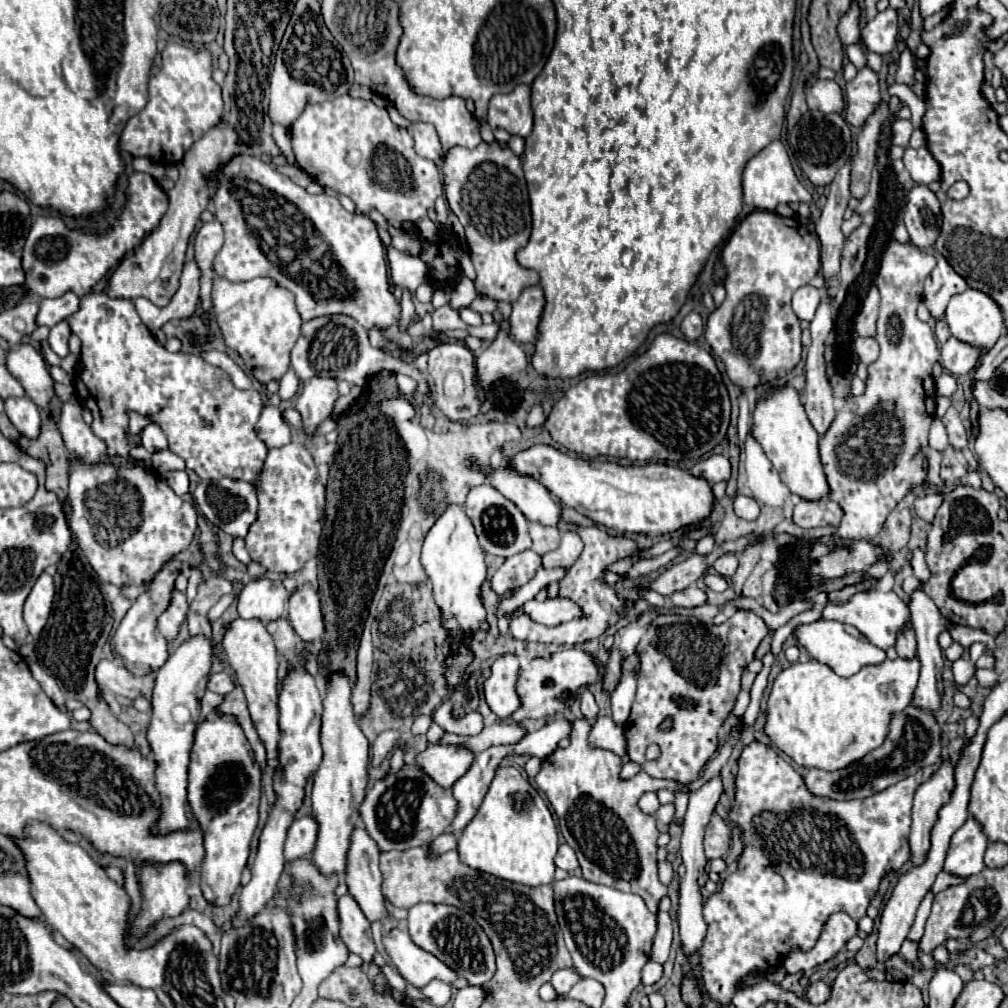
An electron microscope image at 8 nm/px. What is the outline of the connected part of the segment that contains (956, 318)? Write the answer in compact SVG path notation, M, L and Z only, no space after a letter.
M967 288L965 292L955 294L949 300L945 320L955 338L959 338L961 342L971 342L975 346L983 346L983 354L987 354L993 348L993 344L997 342L997 338L1005 332L1005 320L1003 320L1003 312L1001 312L999 304L989 294L975 290L975 288Z

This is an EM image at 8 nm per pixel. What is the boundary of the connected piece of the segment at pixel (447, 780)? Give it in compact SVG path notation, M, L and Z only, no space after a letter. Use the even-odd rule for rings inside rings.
M429 744L417 754L417 766L443 788L451 788L467 772L471 762L473 754L463 746Z

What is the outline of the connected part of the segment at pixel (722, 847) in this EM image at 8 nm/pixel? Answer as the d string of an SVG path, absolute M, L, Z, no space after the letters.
M713 814L711 824L705 830L705 856L707 856L707 860L721 858L729 850L729 842L731 842L731 826L727 826L727 822L719 818L719 814Z

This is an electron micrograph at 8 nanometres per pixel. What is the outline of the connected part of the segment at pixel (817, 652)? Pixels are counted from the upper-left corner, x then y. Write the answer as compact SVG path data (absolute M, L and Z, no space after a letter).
M815 620L811 624L799 624L793 630L793 638L799 646L803 646L809 652L811 658L827 664L839 676L853 676L861 668L877 666L887 658L885 652L877 646L871 646L871 642L867 642L867 638L859 634L859 630L835 620Z

